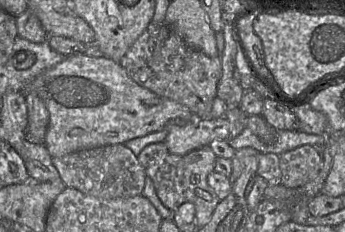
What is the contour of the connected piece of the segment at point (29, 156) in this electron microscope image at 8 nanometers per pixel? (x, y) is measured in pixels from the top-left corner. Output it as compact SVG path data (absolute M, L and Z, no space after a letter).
M24 141L20 150L30 180L34 182L49 182L60 179L59 172L52 163L52 157L44 144Z

